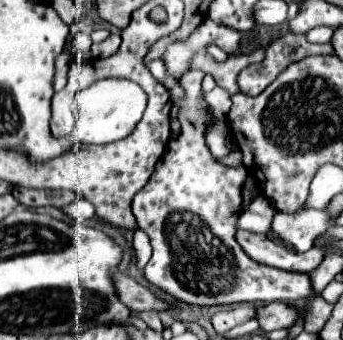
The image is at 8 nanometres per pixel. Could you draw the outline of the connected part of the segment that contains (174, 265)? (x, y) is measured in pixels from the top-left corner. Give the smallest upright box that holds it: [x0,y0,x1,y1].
[132,70,312,306]

